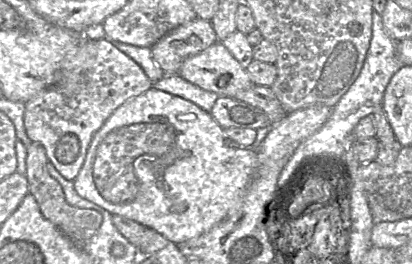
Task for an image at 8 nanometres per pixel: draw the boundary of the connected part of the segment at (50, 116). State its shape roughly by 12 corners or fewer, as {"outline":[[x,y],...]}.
{"outline":[[85,38],[24,126],[66,179],[93,135],[153,83],[106,38]]}

